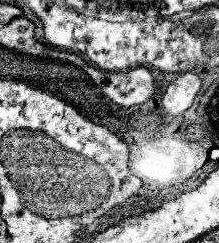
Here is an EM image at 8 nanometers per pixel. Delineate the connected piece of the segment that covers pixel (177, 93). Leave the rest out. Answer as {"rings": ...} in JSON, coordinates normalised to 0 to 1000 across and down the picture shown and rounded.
{"rings":[[[845,296],[790,346],[763,354],[735,403],[735,436],[763,469],[826,477],[845,453],[872,444],[909,370],[918,370],[918,321],[881,296]]]}

